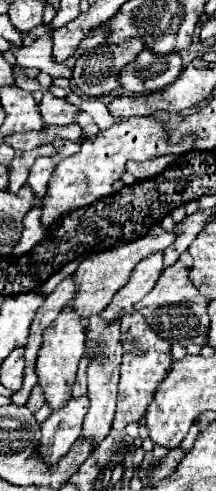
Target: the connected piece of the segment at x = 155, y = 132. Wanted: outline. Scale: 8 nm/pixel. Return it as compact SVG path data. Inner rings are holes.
M130 117L124 123L118 123L110 129L100 131L94 139L82 139L80 143L80 153L66 157L58 163L54 171L54 179L50 179L50 187L46 193L46 199L42 199L42 223L48 227L54 217L60 217L68 211L86 207L88 203L94 203L98 199L104 199L112 195L112 183L118 181L124 175L124 165L128 159L132 161L146 161L158 155L168 155L168 153L186 153L192 149L192 139L184 139L182 143L170 147L168 143L170 133L164 129L162 121L156 117Z

